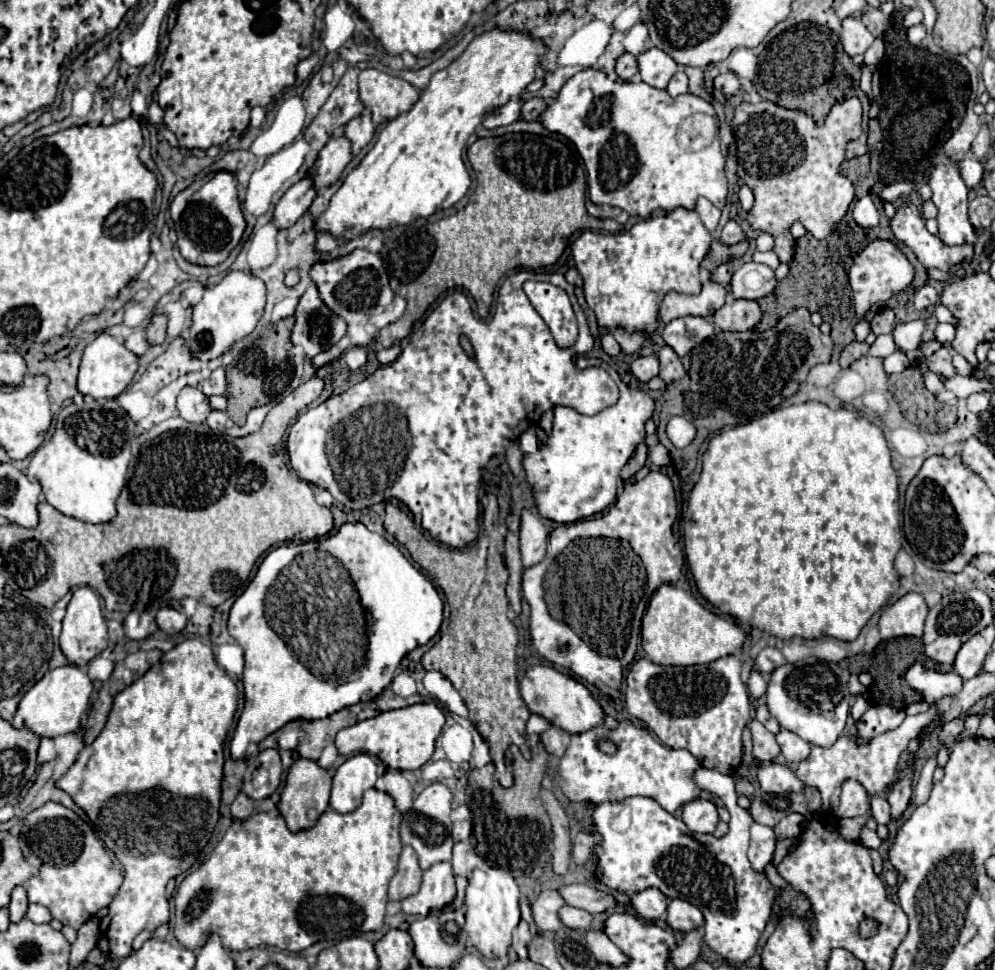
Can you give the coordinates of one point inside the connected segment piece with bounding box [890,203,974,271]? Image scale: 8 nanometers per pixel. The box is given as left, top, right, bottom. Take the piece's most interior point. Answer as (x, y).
(907, 226)

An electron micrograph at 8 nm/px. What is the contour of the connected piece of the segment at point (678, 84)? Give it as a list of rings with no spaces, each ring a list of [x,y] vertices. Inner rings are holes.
[[[678,71],[678,73],[672,77],[672,81],[668,83],[666,91],[668,91],[670,95],[688,93],[688,77],[686,77],[686,73],[684,73],[684,71]]]

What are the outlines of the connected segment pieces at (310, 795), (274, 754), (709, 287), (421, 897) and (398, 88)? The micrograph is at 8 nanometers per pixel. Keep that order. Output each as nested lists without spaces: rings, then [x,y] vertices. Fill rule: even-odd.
[[[298,759],[292,763],[288,777],[286,777],[286,785],[282,791],[282,799],[278,805],[280,815],[284,817],[286,825],[290,831],[304,831],[316,825],[318,817],[326,811],[328,807],[328,799],[330,799],[330,783],[332,777],[326,769],[322,769],[316,761],[308,761],[308,759]],[[314,811],[314,815],[310,815]]]
[[[264,749],[248,763],[242,793],[246,793],[254,801],[266,799],[278,789],[280,779],[282,779],[282,763],[278,749]]]
[[[708,281],[702,285],[702,293],[700,295],[682,295],[682,293],[668,293],[662,307],[660,307],[660,321],[668,323],[672,319],[684,317],[684,315],[698,315],[698,317],[712,317],[714,311],[718,311],[726,297],[728,297],[730,289]]]
[[[444,861],[426,869],[420,891],[416,895],[402,899],[400,903],[404,913],[426,917],[432,911],[432,907],[442,909],[444,905],[452,903],[454,897],[456,897],[456,885],[452,875],[452,865]]]
[[[364,69],[358,75],[358,91],[364,107],[372,113],[374,125],[406,113],[420,97],[414,85],[378,69]]]

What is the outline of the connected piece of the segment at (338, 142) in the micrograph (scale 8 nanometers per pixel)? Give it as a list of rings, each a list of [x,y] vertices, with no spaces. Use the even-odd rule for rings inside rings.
[[[346,137],[330,139],[324,145],[324,149],[318,153],[316,163],[308,171],[308,177],[314,183],[314,189],[322,191],[334,185],[340,179],[344,167],[350,163],[350,159],[352,159],[350,141]]]

